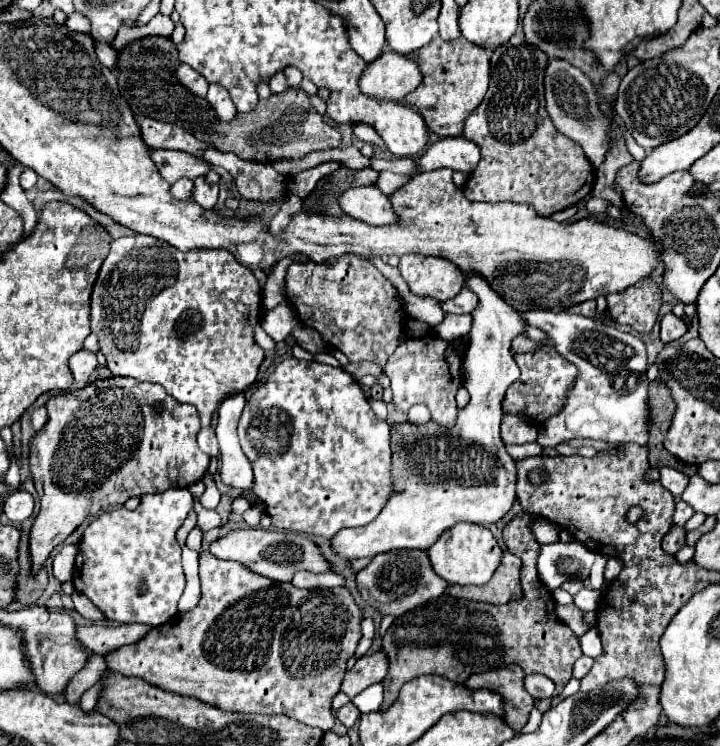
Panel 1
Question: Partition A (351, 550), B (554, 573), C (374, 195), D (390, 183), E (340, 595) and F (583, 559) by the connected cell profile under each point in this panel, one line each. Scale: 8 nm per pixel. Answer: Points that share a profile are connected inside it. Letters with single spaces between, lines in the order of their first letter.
A
B F
C
D
E

